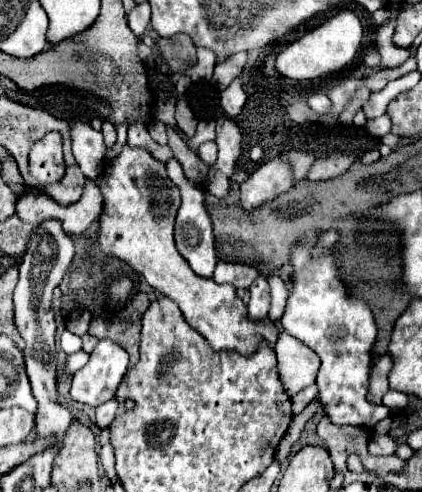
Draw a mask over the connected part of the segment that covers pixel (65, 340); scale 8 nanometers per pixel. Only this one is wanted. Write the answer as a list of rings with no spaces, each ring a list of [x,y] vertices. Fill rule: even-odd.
[[[64,330],[62,336],[60,336],[60,346],[62,346],[62,350],[66,354],[74,354],[74,352],[82,350],[82,338],[76,336],[76,334],[72,334],[70,330]]]

